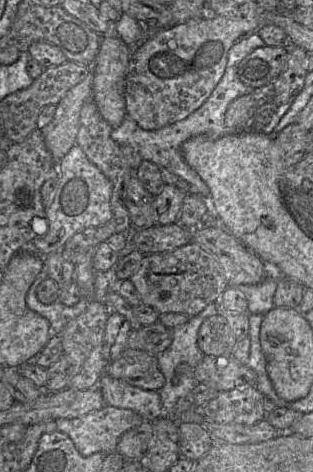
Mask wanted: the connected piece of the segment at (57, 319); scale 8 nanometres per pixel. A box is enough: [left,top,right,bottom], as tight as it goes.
[26,264,88,336]

